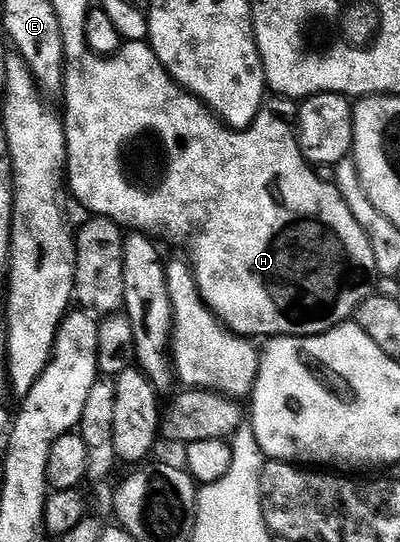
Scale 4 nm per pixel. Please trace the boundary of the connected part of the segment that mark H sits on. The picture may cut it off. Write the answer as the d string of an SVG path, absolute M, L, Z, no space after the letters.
M67 25L65 29L67 29L67 33L63 37L63 60L65 62L65 68L63 71L63 88L61 90L63 105L67 108L67 114L64 112L61 117L63 128L67 134L67 168L65 170L65 177L69 182L69 189L71 185L72 191L75 192L76 199L88 209L86 212L96 217L108 217L109 219L113 219L124 230L150 235L155 239L164 237L165 240L172 241L175 245L180 245L180 247L188 253L186 256L189 258L191 272L195 275L195 282L199 288L200 295L203 297L203 302L214 311L216 317L218 317L228 329L232 329L234 333L239 334L241 337L248 339L260 339L259 337L263 337L262 339L270 339L272 337L308 337L309 335L321 335L325 331L329 331L338 325L348 324L348 322L354 318L360 303L362 303L366 297L370 297L373 292L372 281L376 276L373 247L369 243L365 231L361 231L361 225L357 223L357 219L353 219L353 215L349 212L349 207L345 207L345 201L341 199L337 187L330 180L322 181L322 179L315 174L318 172L316 172L303 157L303 152L301 151L301 147L297 140L296 130L292 128L292 126L290 129L281 118L274 117L273 114L267 113L268 111L260 112L259 116L255 118L255 122L251 124L248 129L228 129L198 97L195 97L192 93L182 89L182 87L167 74L167 68L157 59L157 55L151 50L150 44L148 44L147 41L128 41L120 45L119 50L115 53L103 56L93 52L87 45L87 40L85 39L85 25Z

